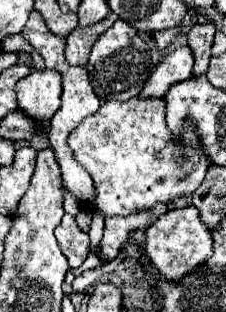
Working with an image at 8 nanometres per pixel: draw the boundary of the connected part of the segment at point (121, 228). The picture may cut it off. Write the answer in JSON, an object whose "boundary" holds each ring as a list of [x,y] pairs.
{"boundary":[[[156,204],[152,210],[142,212],[142,214],[132,214],[132,216],[126,216],[126,218],[120,218],[120,216],[106,218],[104,236],[100,240],[100,250],[94,252],[96,258],[100,258],[100,262],[114,260],[118,250],[122,248],[122,244],[128,242],[132,230],[148,228],[164,212],[166,212],[166,204]]]}

